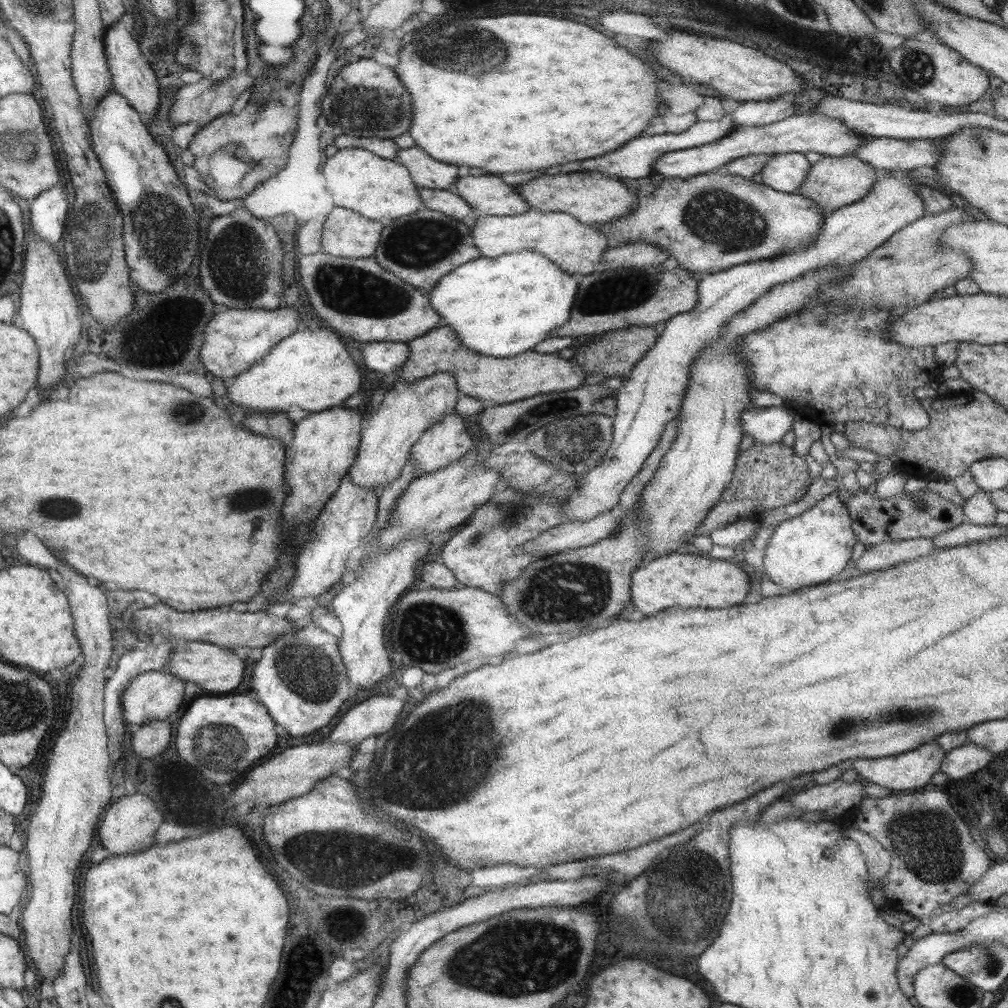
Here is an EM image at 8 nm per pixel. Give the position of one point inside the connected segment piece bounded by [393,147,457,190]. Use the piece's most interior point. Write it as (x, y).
(426, 173)

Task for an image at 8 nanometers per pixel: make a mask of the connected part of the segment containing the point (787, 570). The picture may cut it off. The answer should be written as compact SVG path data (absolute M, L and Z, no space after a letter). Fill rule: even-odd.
M833 492L805 512L774 527L764 549L762 573L769 581L793 591L825 583L848 564L855 539L847 510L838 500L837 492Z

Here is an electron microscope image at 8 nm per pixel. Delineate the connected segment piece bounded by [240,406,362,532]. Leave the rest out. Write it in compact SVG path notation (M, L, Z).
M339 406L309 413L295 424L285 412L254 412L246 414L240 422L245 430L251 430L253 434L265 438L274 438L285 446L284 476L288 492L281 508L281 522L285 532L294 526L300 526L302 522L316 519L325 507L325 502L337 491L339 482L347 475L355 460L361 419L357 408Z

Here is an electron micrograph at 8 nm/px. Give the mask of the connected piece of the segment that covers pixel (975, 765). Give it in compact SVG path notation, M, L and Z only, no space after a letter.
M967 742L957 748L948 750L941 761L940 770L951 780L961 780L975 770L981 770L991 762L993 753L983 747Z

